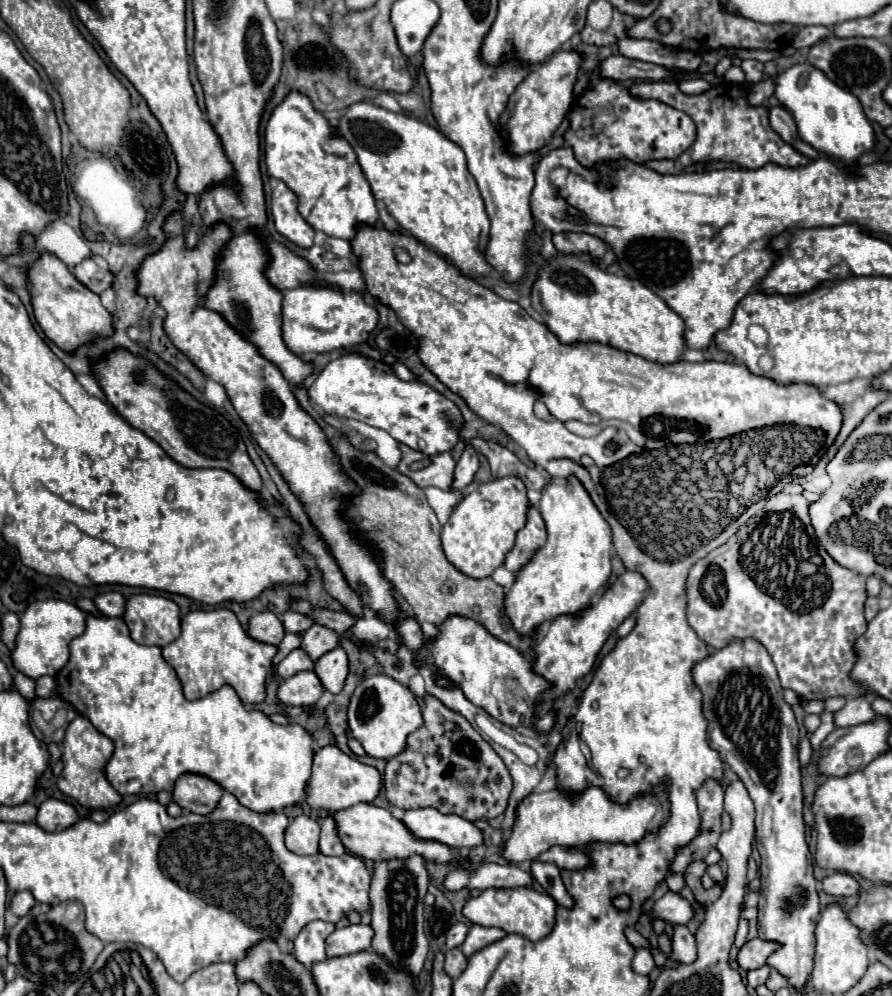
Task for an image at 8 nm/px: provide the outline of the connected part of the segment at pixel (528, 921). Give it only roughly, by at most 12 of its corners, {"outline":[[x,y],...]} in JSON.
{"outline":[[490,888],[464,906],[480,926],[528,940],[554,928],[556,900],[534,888]]}

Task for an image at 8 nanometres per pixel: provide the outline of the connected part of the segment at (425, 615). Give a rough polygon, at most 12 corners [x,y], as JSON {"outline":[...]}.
{"outline":[[346,438],[332,446],[362,488],[346,516],[386,578],[434,628],[472,618],[534,658],[504,588],[462,574],[424,490]]}

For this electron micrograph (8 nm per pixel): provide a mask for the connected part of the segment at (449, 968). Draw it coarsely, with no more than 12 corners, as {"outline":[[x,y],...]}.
{"outline":[[460,948],[446,950],[444,972],[454,980],[466,968]]}

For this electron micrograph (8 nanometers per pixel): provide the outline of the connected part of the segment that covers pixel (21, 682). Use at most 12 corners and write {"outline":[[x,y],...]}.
{"outline":[[16,674],[16,690],[26,698],[34,700],[34,680]]}

